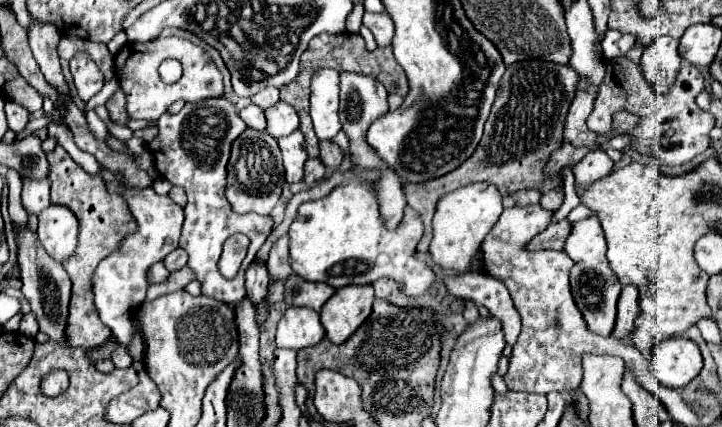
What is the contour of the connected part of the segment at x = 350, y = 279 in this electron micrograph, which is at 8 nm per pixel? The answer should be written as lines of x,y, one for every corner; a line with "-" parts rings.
355,180
349,184
341,184
335,190
331,190
331,194
325,198
319,198
315,202
303,202
299,208
299,216
289,228
289,236
291,236
293,272
299,274
301,278
307,278
309,282
329,282
329,286
341,288
347,284
371,284
377,278
389,278
409,298
417,298
429,292
437,278
433,266
429,266
425,260
419,260
415,256
415,246
423,236
423,222
419,212
407,206
399,226
395,230
389,230
379,214
375,186
371,186
369,182

